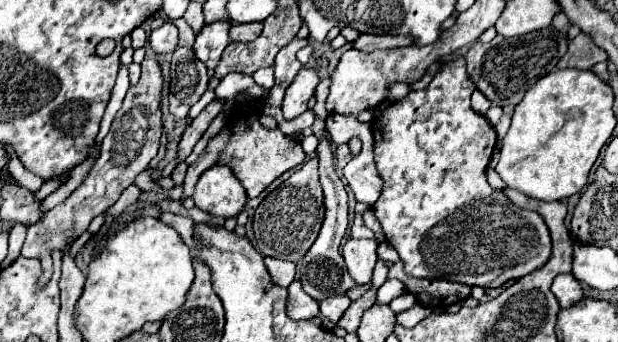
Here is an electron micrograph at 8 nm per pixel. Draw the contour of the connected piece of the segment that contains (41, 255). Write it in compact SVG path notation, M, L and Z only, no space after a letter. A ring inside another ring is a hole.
M156 59L142 61L142 75L134 87L128 89L120 111L114 117L110 133L102 141L102 153L94 167L90 169L84 183L60 205L52 211L44 213L44 217L28 227L28 235L24 241L22 255L36 257L42 264L42 275L38 279L38 289L42 289L52 275L51 252L64 245L66 237L79 237L90 225L90 221L104 213L110 205L118 201L122 191L134 183L138 173L142 173L150 161L156 157L160 147L160 133L162 133L162 69ZM58 245L58 247L54 247Z

